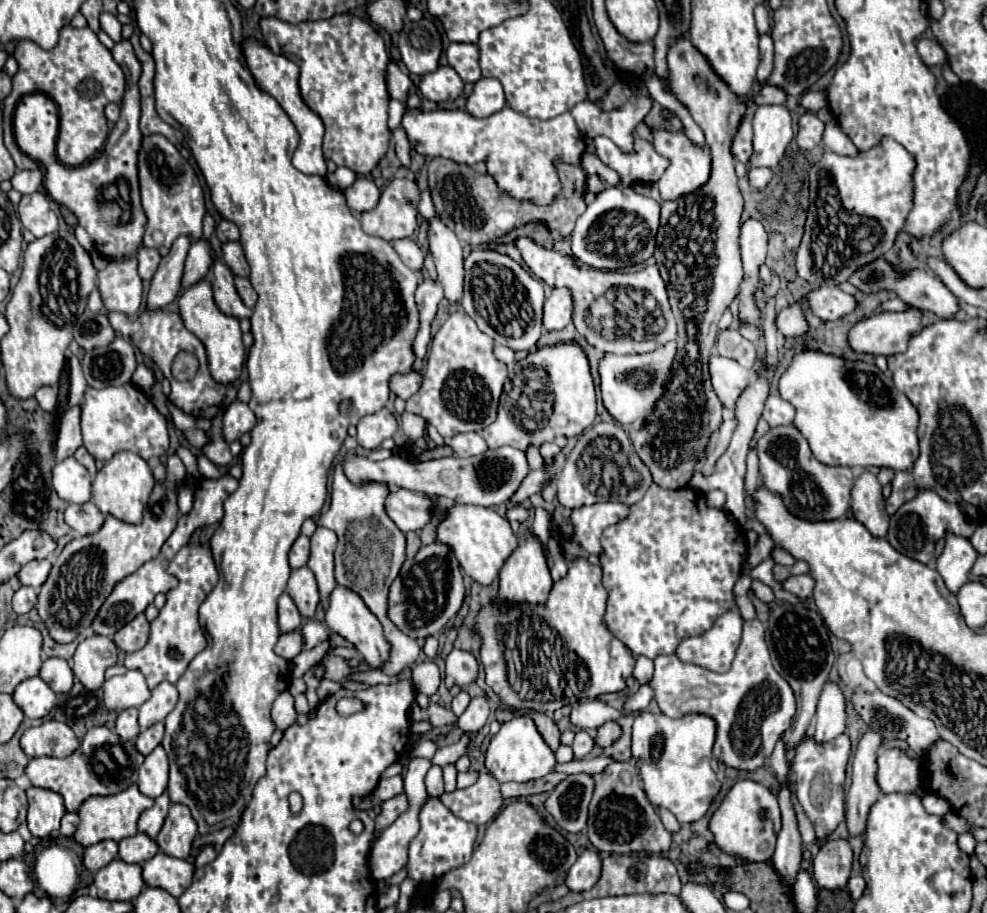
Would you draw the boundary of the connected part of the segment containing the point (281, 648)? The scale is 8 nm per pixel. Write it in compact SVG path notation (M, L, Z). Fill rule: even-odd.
M299 632L281 634L279 642L275 644L275 652L285 660L293 660L301 650L303 650L303 636Z

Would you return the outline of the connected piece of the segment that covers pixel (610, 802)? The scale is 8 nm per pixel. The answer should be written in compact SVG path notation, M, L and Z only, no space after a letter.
M613 762L601 774L595 774L595 794L589 804L589 842L597 852L665 852L671 846L671 834L661 824L655 806L647 800L639 782L639 772L629 762Z

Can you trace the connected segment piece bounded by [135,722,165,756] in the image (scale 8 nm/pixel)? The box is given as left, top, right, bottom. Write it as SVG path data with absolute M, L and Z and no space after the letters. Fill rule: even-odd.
M157 722L157 724L153 724L151 728L143 730L143 732L137 736L137 740L135 740L137 750L139 750L143 756L147 756L155 746L161 744L161 740L163 740L163 732L165 732L163 722Z

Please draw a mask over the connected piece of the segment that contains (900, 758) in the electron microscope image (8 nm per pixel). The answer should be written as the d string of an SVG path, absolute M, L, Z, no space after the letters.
M881 748L877 758L877 784L881 792L915 792L921 786L921 762L909 758L903 748Z

